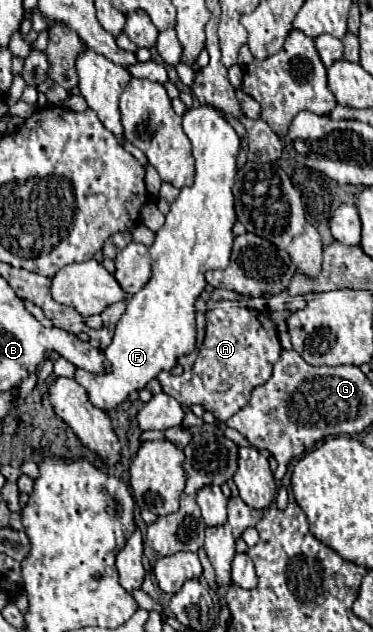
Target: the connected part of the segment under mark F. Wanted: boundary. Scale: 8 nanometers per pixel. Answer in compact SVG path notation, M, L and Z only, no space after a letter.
M211 105L189 109L183 115L183 131L193 145L195 183L193 187L181 189L175 203L171 203L171 211L167 213L165 225L155 233L155 243L149 249L153 261L153 275L149 283L127 301L127 309L115 327L113 343L105 349L105 357L113 369L105 375L93 375L83 369L77 369L75 373L75 381L87 389L89 401L103 411L123 403L131 391L143 389L153 377L157 377L159 371L163 369L171 371L177 365L177 357L191 353L195 349L195 301L207 285L203 275L209 269L225 269L229 265L233 247L231 227L237 221L231 187L237 173L235 159L239 151L239 137L233 131L233 127L219 115L219 109Z

